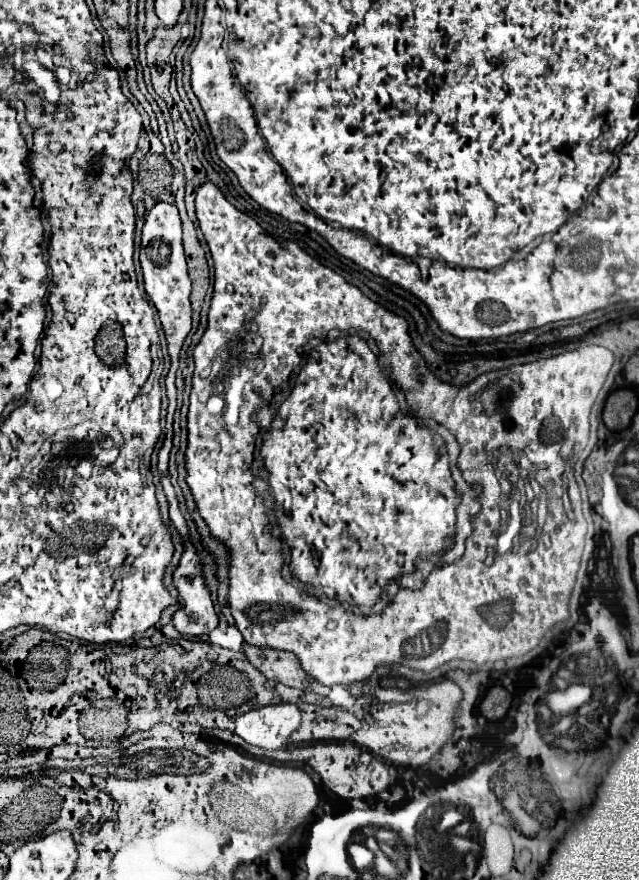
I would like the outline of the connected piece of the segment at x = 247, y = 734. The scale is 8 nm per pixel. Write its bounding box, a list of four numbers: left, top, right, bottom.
[235,704,299,750]

